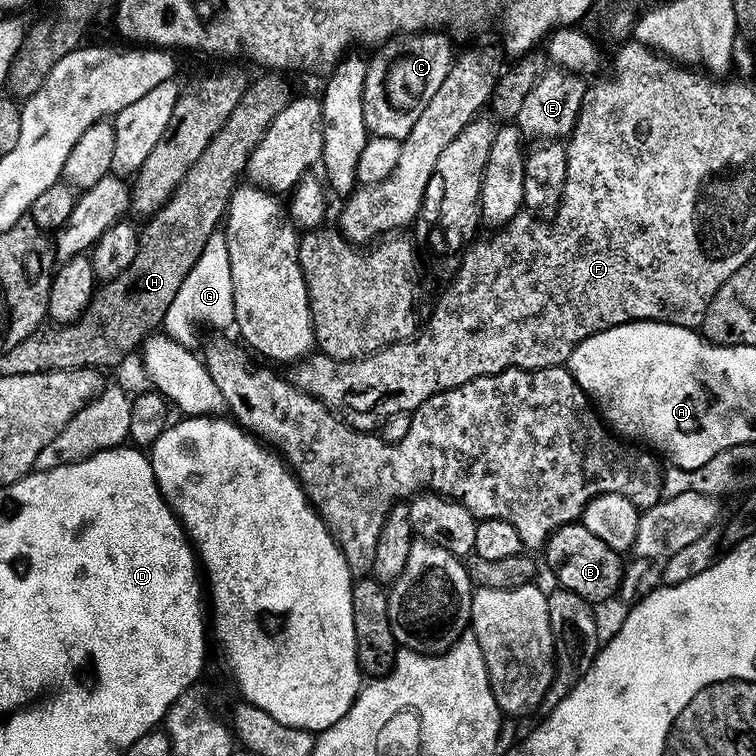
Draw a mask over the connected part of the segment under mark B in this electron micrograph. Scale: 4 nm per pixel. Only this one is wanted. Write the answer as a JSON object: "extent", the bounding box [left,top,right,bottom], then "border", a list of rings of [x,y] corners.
{"extent":[546,523,626,606],"border":[[[583,523],[567,524],[565,528],[559,528],[548,539],[546,553],[548,552],[548,564],[556,571],[556,580],[565,592],[578,594],[578,598],[587,600],[593,606],[604,604],[616,596],[616,591],[624,588],[626,569],[622,561],[621,553],[615,552],[602,538],[594,538],[590,530],[586,530]]]}

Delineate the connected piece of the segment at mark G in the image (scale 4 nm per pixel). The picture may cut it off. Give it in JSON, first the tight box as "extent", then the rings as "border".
{"extent":[162,234,236,349],"border":[[[217,234],[206,242],[206,250],[202,258],[190,270],[186,282],[182,282],[182,290],[178,290],[178,298],[174,298],[174,306],[166,314],[162,328],[166,335],[181,346],[191,349],[199,334],[200,328],[232,328],[236,322],[234,310],[234,278],[230,270],[230,246],[228,237]]]}

